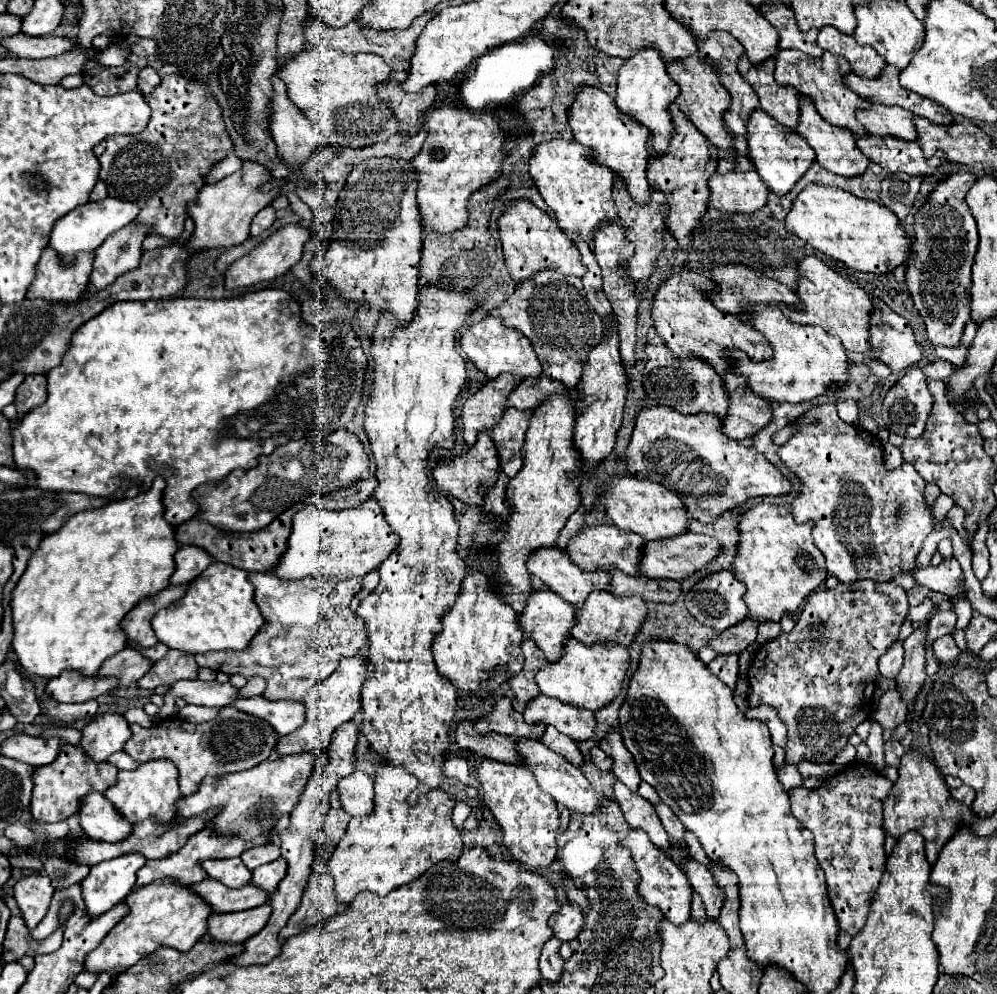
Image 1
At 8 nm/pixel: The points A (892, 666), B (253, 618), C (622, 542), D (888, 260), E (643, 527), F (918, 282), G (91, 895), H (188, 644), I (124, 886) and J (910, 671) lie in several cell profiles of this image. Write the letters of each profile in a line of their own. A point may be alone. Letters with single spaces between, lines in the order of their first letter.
A
B H
C
D
E
F
G I
J

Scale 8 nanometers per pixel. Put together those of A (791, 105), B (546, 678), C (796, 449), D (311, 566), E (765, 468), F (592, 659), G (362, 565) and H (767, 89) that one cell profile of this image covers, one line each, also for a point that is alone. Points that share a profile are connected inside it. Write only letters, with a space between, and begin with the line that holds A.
A H
B F
C
D G
E

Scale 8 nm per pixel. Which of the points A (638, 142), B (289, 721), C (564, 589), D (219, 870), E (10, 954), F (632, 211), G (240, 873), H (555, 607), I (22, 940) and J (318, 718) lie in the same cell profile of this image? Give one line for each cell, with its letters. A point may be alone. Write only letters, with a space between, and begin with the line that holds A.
A
B
C
D G
E I
F
H
J

